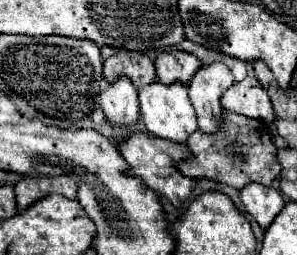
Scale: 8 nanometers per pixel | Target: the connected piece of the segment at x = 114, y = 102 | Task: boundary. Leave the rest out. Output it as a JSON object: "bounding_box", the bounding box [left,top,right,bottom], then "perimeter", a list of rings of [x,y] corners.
{"bounding_box":[97,75,139,125],"perimeter":[[[125,75],[117,77],[117,81],[105,83],[97,101],[105,111],[105,119],[113,125],[133,125],[139,119],[137,89]]]}

